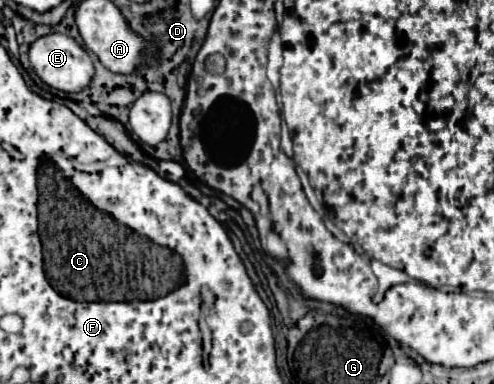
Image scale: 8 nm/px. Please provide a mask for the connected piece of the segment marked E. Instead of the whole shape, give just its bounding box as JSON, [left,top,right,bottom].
[29,33,95,93]

